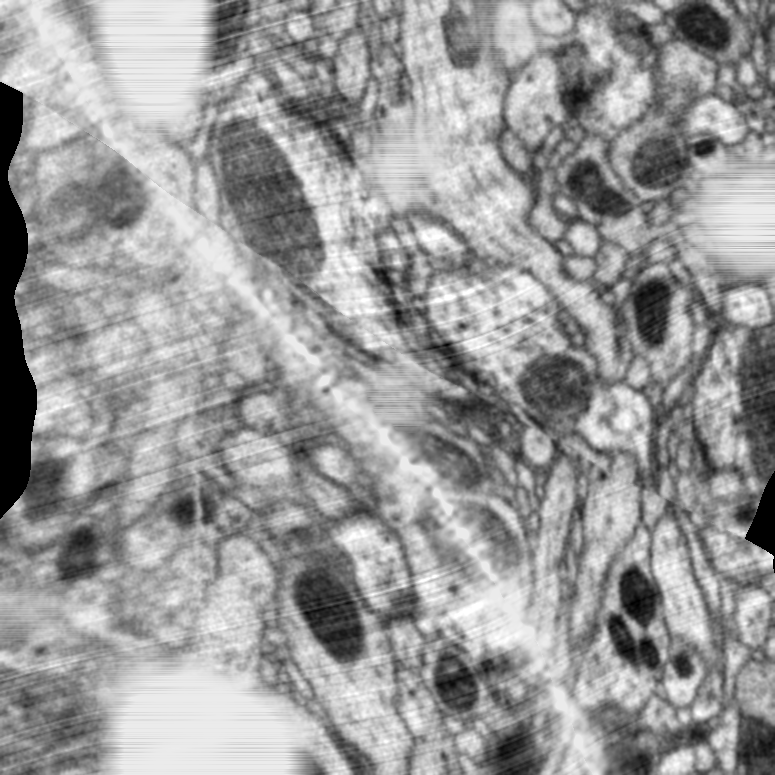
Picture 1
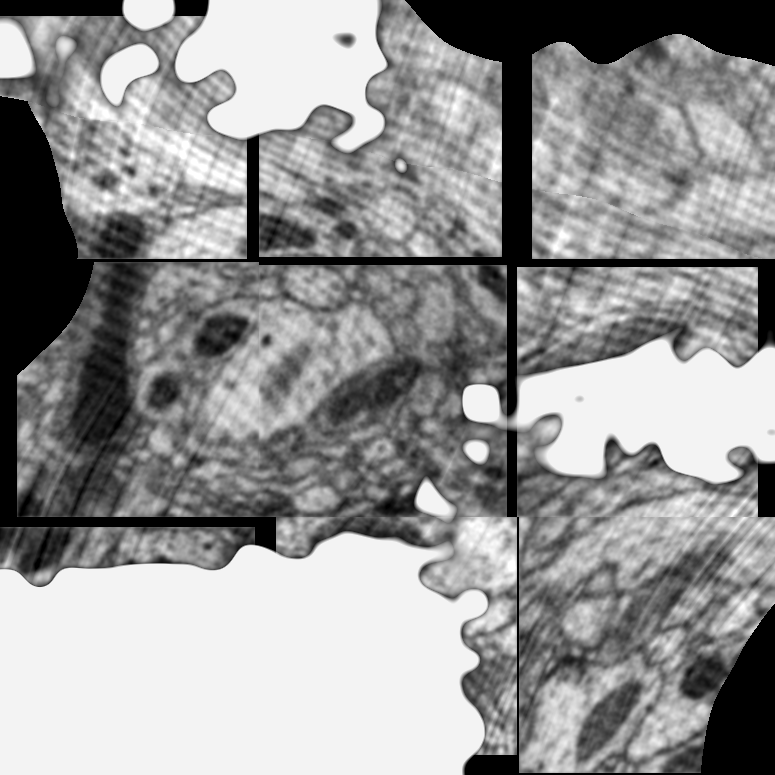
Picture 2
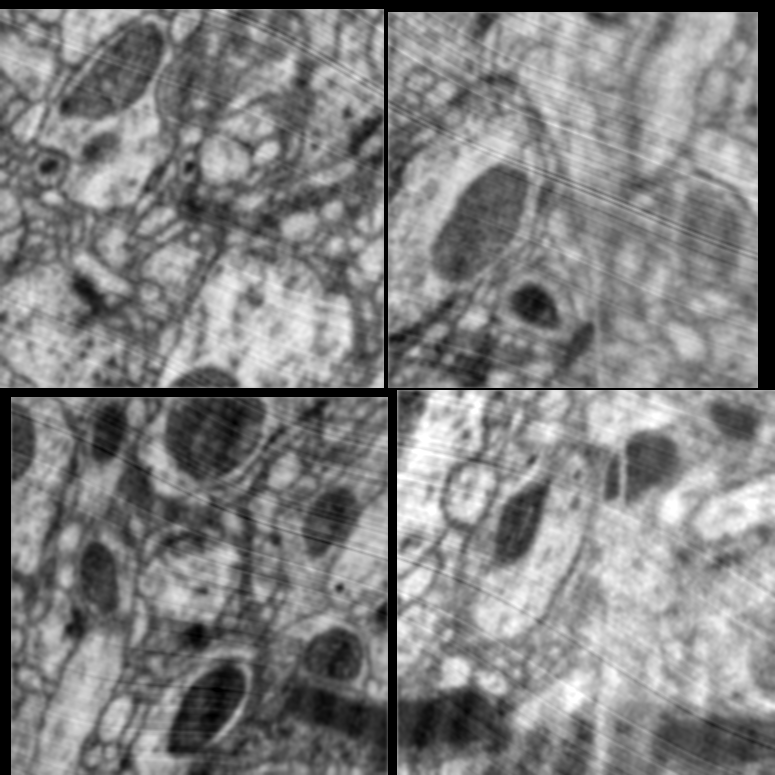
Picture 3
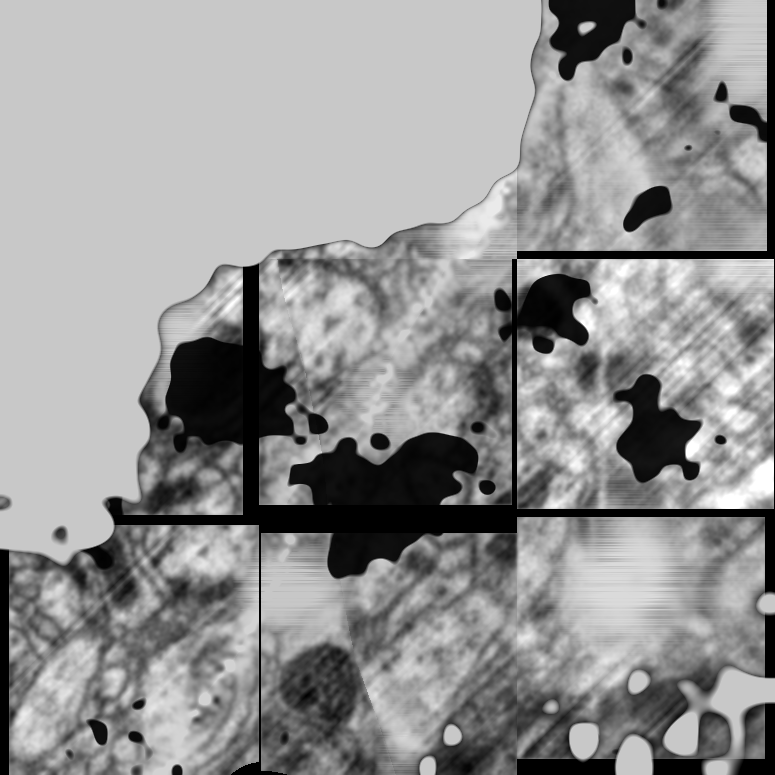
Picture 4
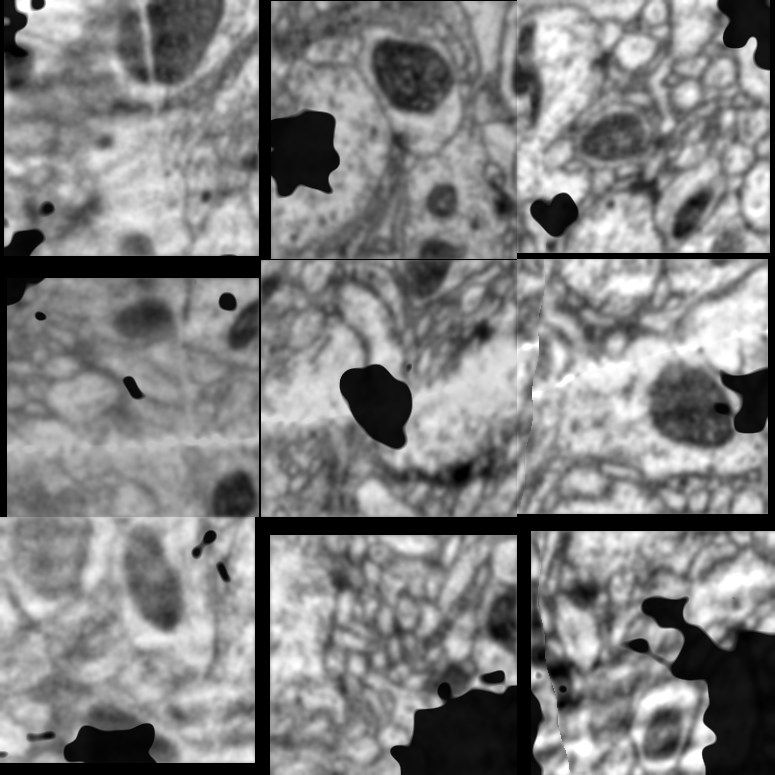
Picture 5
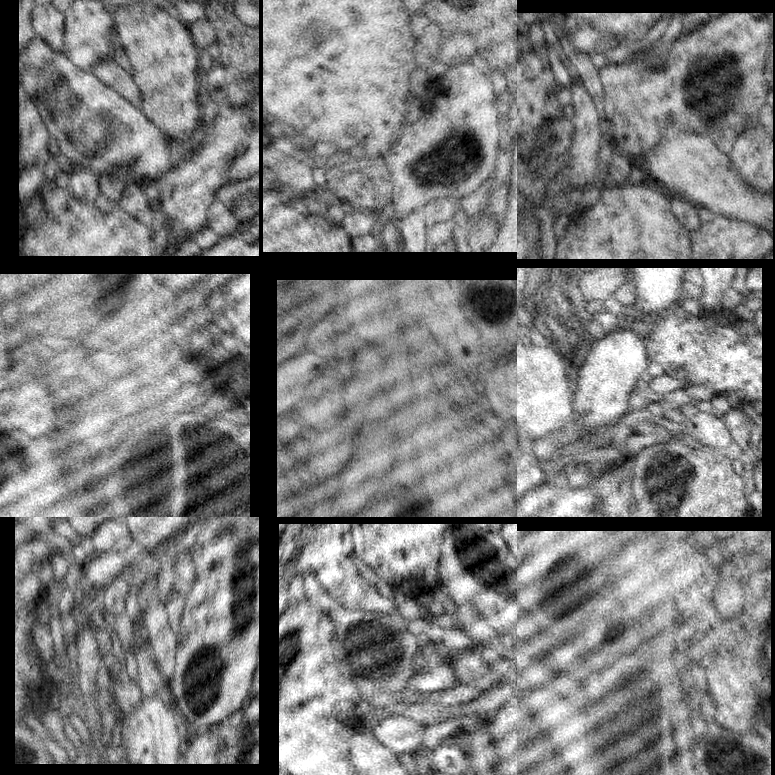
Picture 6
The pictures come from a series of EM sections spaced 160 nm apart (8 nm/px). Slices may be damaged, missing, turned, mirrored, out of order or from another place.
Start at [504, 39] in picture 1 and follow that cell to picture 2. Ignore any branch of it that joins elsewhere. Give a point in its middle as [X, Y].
[694, 598]

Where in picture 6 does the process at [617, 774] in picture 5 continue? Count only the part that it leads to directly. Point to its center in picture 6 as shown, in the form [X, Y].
[50, 23]

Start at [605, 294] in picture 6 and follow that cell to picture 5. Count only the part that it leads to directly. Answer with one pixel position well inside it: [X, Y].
[374, 500]

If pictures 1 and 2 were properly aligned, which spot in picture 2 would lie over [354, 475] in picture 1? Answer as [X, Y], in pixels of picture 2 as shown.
[367, 306]

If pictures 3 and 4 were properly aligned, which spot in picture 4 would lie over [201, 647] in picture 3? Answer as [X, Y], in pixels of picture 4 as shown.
[198, 623]

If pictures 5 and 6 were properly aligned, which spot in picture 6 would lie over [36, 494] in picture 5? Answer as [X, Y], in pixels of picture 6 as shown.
[288, 315]

